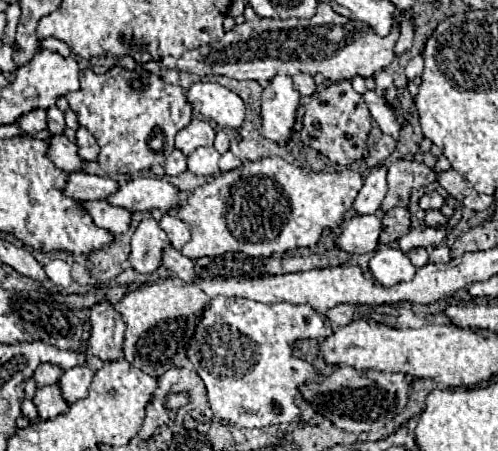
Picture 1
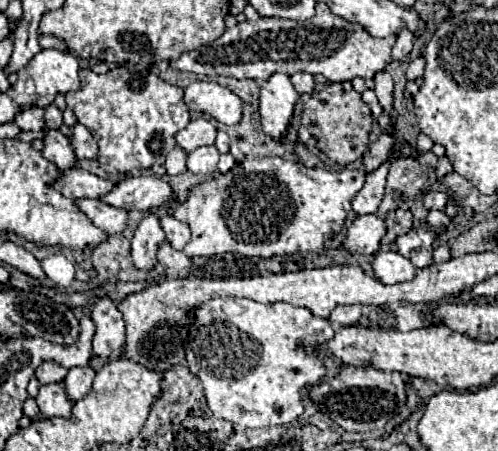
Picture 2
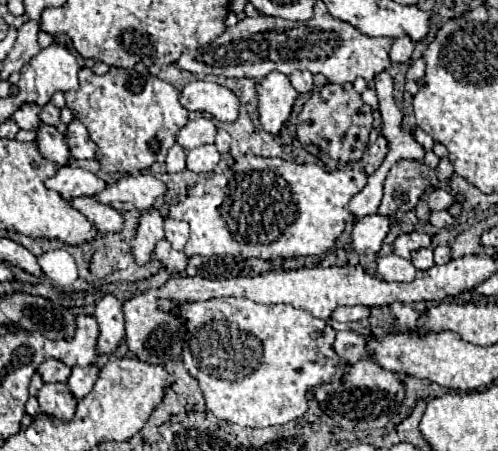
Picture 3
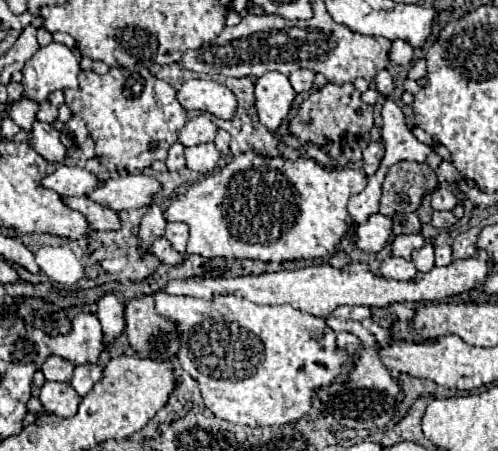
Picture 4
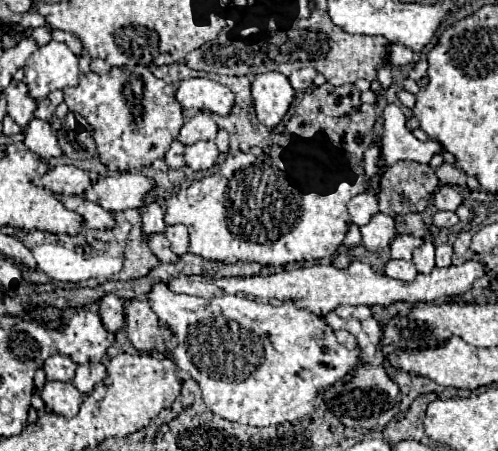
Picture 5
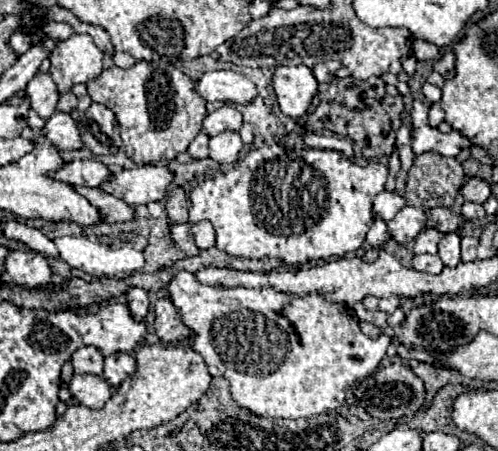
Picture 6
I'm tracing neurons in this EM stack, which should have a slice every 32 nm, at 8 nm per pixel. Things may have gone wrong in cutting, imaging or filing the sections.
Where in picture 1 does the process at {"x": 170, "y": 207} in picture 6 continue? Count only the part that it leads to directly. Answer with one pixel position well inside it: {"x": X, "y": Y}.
{"x": 149, "y": 240}

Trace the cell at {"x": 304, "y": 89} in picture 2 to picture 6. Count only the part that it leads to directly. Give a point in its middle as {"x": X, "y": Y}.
{"x": 325, "y": 71}

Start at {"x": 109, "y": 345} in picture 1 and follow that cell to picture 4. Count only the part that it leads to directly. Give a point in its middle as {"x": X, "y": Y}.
{"x": 110, "y": 312}

